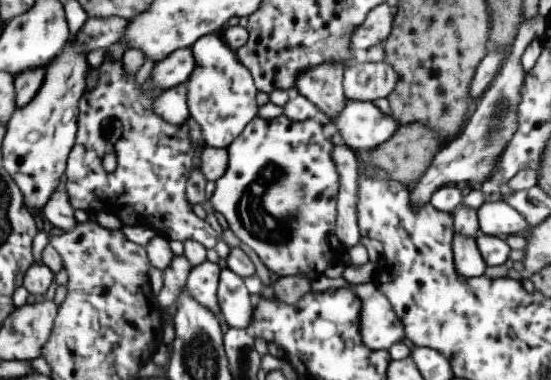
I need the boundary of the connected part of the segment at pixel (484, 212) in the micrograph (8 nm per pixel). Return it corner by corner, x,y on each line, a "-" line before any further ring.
483,203
477,210
478,229
490,236
508,236
509,234
526,234
528,226
522,215
509,208
507,203

